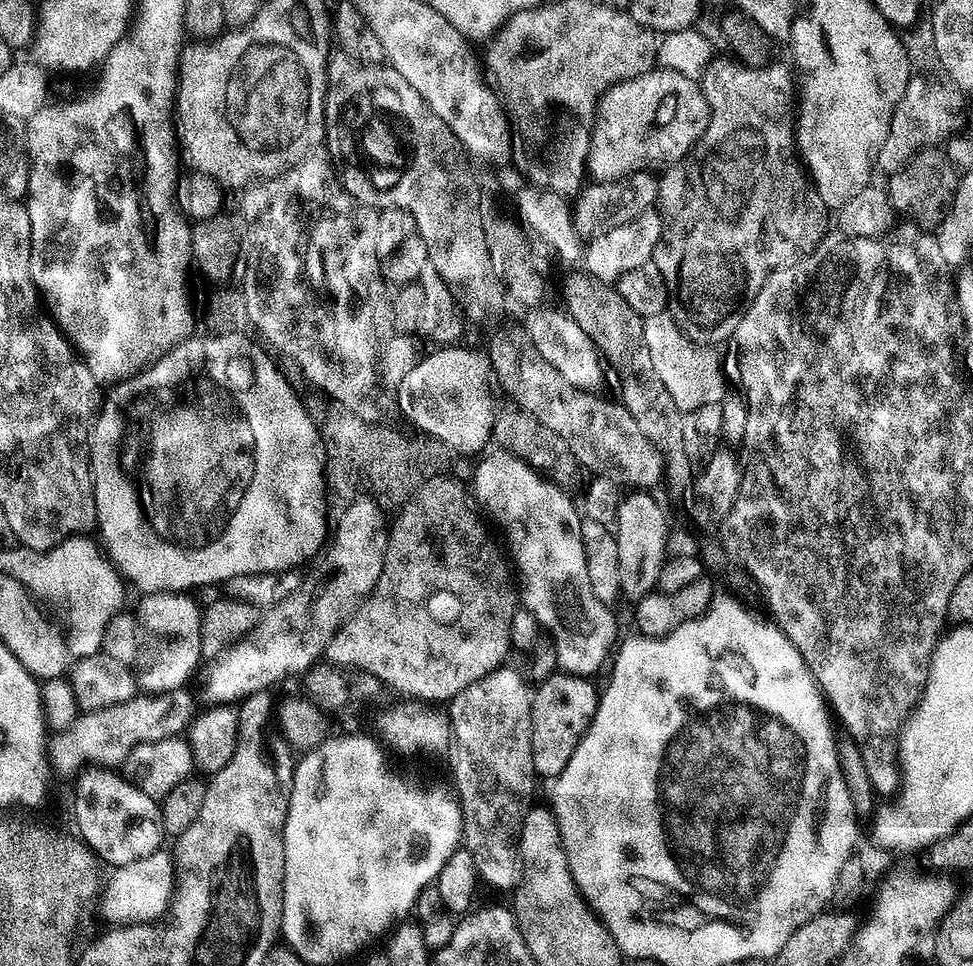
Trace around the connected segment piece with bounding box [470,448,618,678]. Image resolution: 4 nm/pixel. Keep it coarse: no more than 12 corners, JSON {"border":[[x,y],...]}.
{"border":[[507,449],[471,495],[544,611],[557,669],[595,677],[617,643],[581,513]]}

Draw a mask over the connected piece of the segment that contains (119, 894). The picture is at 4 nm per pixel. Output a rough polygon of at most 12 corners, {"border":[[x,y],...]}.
{"border":[[161,850],[121,864],[102,904],[115,925],[156,922],[178,883]]}

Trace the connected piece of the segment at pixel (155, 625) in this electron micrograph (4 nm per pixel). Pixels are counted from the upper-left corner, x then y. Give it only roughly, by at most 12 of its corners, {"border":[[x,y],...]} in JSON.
{"border":[[150,592],[134,608],[139,691],[181,691],[202,659],[201,605]]}

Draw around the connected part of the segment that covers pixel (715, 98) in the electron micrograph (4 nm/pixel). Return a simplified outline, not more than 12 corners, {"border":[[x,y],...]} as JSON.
{"border":[[710,60],[654,263],[712,328],[826,235],[793,69]]}

